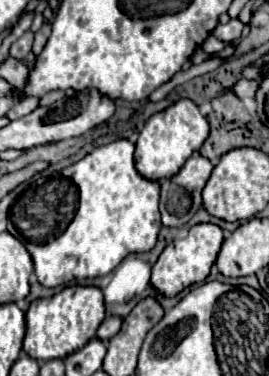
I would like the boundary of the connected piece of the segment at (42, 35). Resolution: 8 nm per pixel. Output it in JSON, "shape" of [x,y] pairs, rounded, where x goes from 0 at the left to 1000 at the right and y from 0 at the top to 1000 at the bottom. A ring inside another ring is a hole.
{"shape":[[[164,59],[164,69],[126,90],[126,128],[119,128],[126,144],[149,144],[149,138],[156,138],[156,128],[164,128],[164,117],[171,117],[178,96],[186,96],[186,64]]]}

